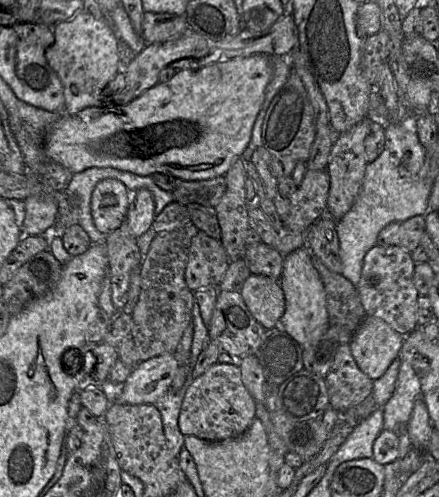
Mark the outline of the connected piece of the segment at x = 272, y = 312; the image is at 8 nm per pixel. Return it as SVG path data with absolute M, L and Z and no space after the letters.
M251 274L239 292L247 309L259 324L266 330L277 327L285 312L285 297L279 280Z

